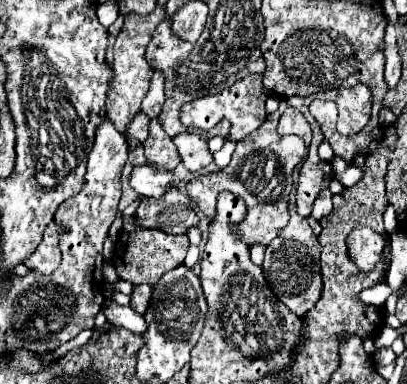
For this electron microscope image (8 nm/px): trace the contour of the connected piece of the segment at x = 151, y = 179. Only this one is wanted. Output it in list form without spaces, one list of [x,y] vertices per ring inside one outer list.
[[[145,164],[145,166],[139,166],[133,170],[129,182],[139,192],[139,196],[161,198],[177,182],[177,176],[175,176],[175,172],[159,170],[159,168]]]

